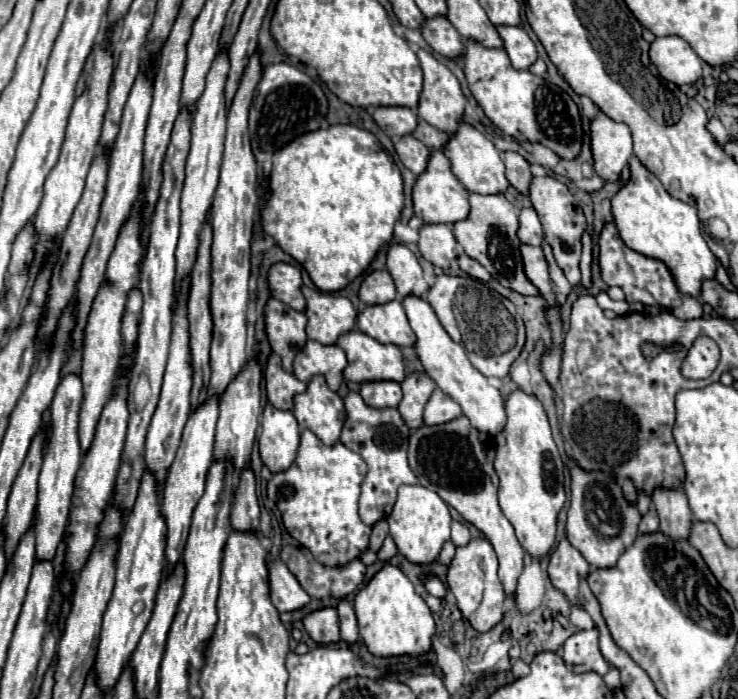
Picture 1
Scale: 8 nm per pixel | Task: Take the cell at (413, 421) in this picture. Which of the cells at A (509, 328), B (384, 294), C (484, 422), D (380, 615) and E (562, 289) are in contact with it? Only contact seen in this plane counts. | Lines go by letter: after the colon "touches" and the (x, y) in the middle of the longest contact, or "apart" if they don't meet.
A: apart
B: apart
C: touches (431, 378)
D: apart
E: apart

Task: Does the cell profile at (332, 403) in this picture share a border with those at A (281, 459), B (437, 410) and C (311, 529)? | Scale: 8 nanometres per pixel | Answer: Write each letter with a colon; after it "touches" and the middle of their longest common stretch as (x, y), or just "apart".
A: touches (295, 419)
B: apart
C: touches (319, 438)

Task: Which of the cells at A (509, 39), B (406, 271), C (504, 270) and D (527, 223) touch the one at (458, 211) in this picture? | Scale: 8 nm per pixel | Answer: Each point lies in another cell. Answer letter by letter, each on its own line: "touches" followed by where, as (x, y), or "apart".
A: apart
B: apart
C: touches (469, 211)
D: apart

